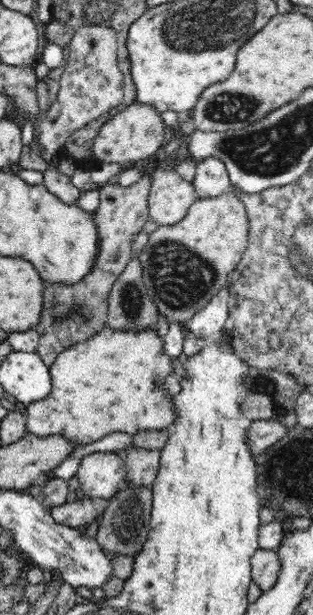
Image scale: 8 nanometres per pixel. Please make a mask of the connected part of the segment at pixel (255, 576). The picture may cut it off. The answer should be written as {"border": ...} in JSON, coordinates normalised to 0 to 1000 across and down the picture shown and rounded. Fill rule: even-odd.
{"border":[[[824,891],[802,906],[802,946],[840,963],[863,961],[882,948],[898,930],[895,907],[875,894]]]}

